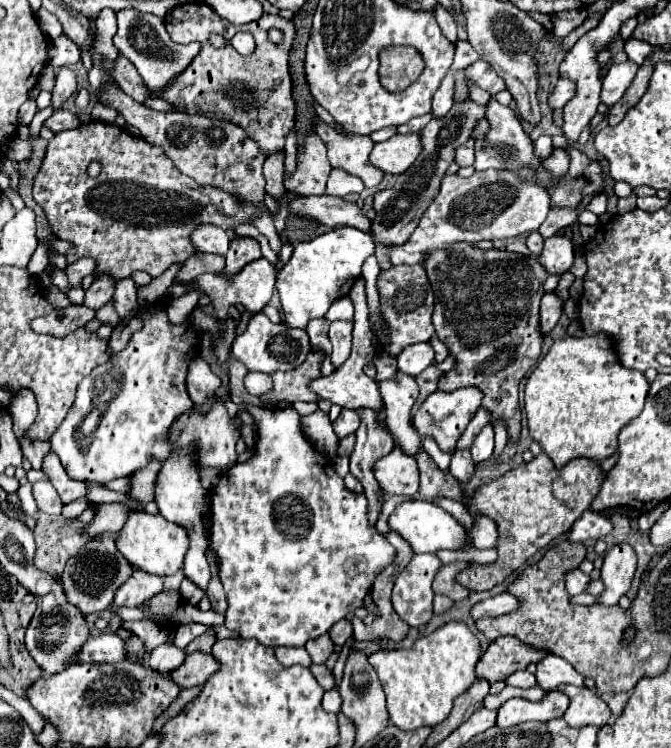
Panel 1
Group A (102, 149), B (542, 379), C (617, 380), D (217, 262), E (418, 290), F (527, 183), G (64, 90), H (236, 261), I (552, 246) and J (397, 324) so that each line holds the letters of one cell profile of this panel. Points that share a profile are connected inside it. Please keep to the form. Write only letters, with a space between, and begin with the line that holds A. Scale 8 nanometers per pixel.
A
B C
D
E J
F
G
H
I

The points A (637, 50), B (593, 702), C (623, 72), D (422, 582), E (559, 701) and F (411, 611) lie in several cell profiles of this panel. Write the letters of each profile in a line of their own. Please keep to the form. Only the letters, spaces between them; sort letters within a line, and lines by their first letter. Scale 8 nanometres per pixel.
A
B
C
D F
E

